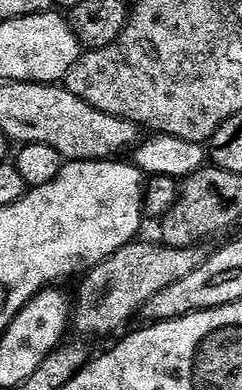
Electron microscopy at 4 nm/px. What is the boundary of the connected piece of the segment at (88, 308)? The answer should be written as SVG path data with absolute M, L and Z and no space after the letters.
M143 239L122 247L103 263L89 269L79 282L80 294L76 301L74 297L74 329L84 337L108 337L116 332L119 334L119 329L139 309L141 312L148 301L158 295L158 291L163 291L165 287L170 287L170 283L178 283L178 279L186 279L186 275L198 271L208 255L209 250L204 247L175 249L163 243L151 245Z

